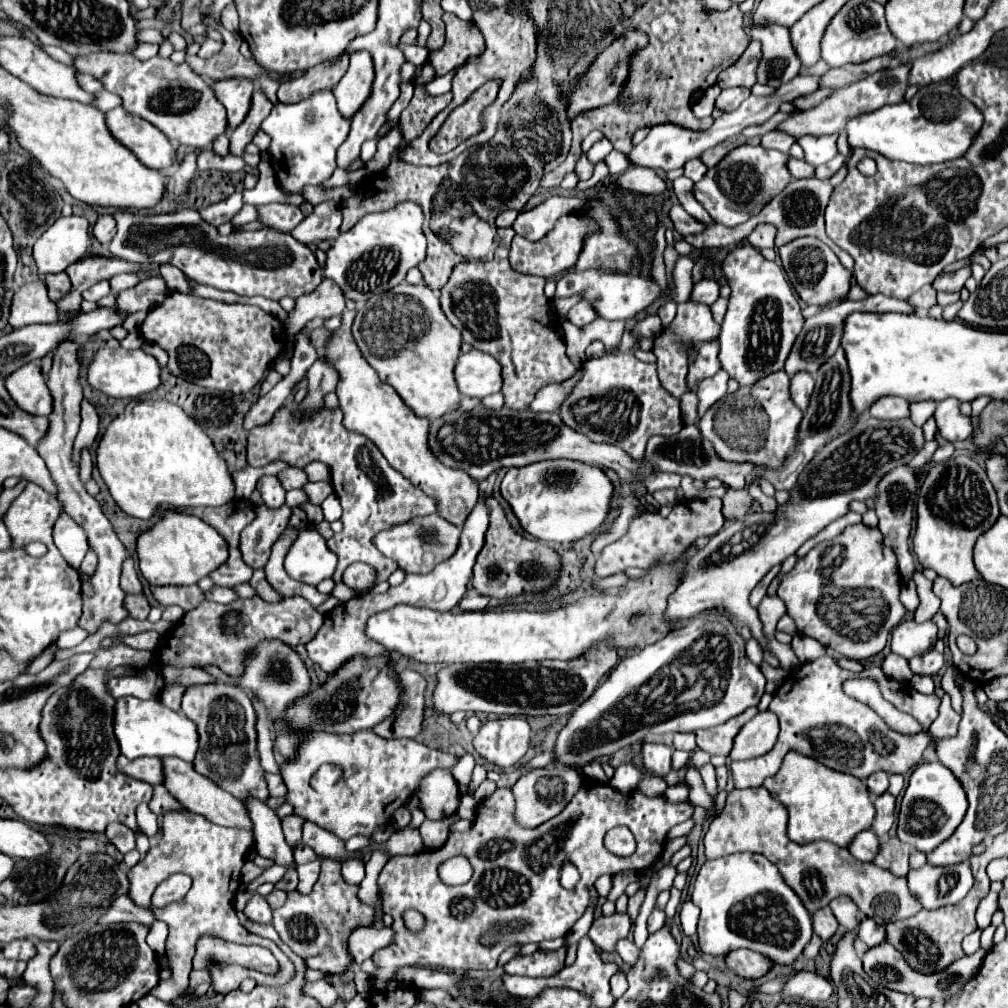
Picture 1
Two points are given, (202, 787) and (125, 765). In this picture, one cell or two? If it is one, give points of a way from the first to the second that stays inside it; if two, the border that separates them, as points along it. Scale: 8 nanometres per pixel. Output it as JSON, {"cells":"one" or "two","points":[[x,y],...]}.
{"cells":"two","points":[[163,759],[163,767],[165,772],[164,785]]}

